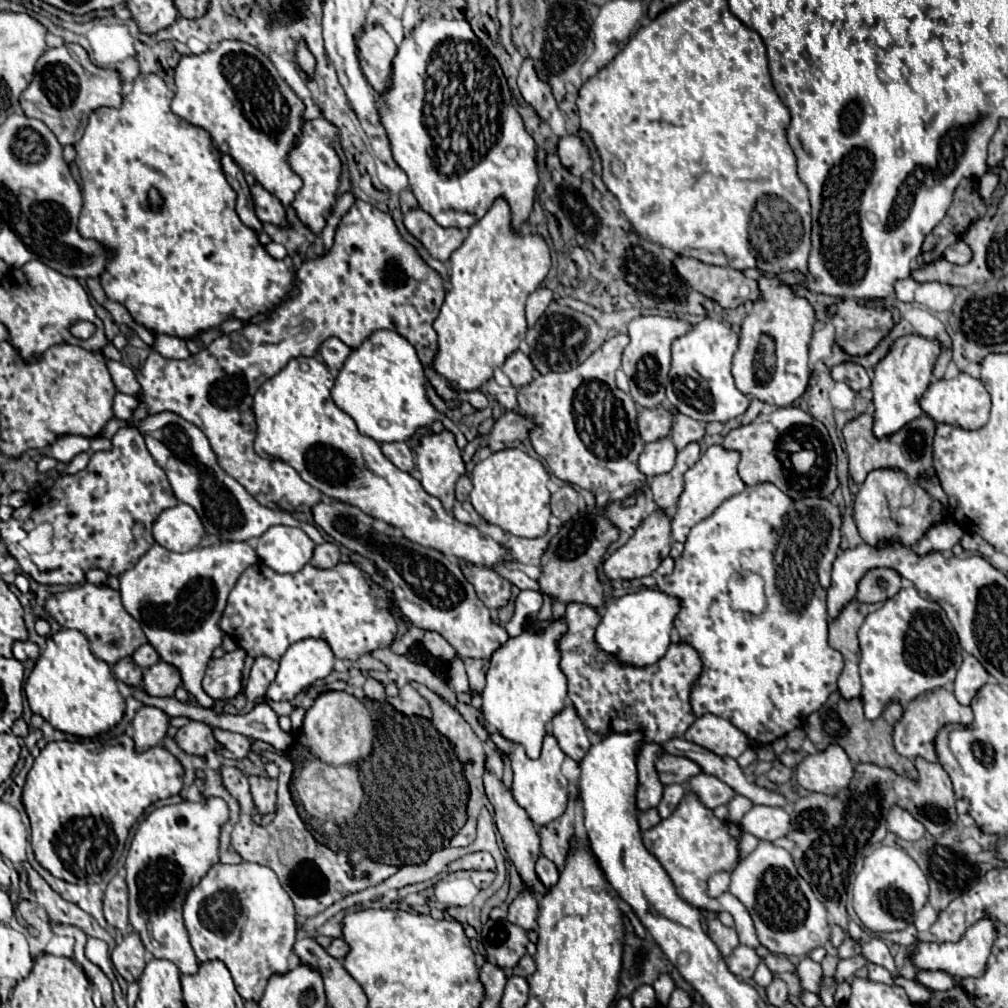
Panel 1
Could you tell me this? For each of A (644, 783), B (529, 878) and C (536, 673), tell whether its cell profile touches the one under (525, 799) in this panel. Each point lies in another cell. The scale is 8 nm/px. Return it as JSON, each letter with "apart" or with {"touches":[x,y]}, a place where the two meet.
{"A":"apart","B":{"touches":[522,809]},"C":{"touches":[525,750]}}

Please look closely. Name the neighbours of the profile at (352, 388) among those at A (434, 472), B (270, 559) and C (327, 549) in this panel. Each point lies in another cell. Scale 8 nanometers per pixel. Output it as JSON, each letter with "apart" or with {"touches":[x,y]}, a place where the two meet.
{"A":{"touches":[455,438]},"B":"apart","C":"apart"}

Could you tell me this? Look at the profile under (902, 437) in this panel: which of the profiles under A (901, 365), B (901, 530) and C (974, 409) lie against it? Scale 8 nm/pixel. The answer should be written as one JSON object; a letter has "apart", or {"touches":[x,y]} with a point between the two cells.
{"A":{"touches":[889,434]},"B":{"touches":[888,467]},"C":{"touches":[931,418]}}

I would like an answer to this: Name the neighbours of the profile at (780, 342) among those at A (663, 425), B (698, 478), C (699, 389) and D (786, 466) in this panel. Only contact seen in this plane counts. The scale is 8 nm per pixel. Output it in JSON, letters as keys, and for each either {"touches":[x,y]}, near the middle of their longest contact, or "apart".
{"A":"apart","B":"apart","C":{"touches":[731,368]},"D":{"touches":[782,406]}}

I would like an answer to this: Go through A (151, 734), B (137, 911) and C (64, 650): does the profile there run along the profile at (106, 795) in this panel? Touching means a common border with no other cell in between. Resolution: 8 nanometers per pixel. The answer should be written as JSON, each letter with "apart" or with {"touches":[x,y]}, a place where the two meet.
{"A":{"touches":[147,748]},"B":{"touches":[130,837]},"C":{"touches":[91,738]}}

